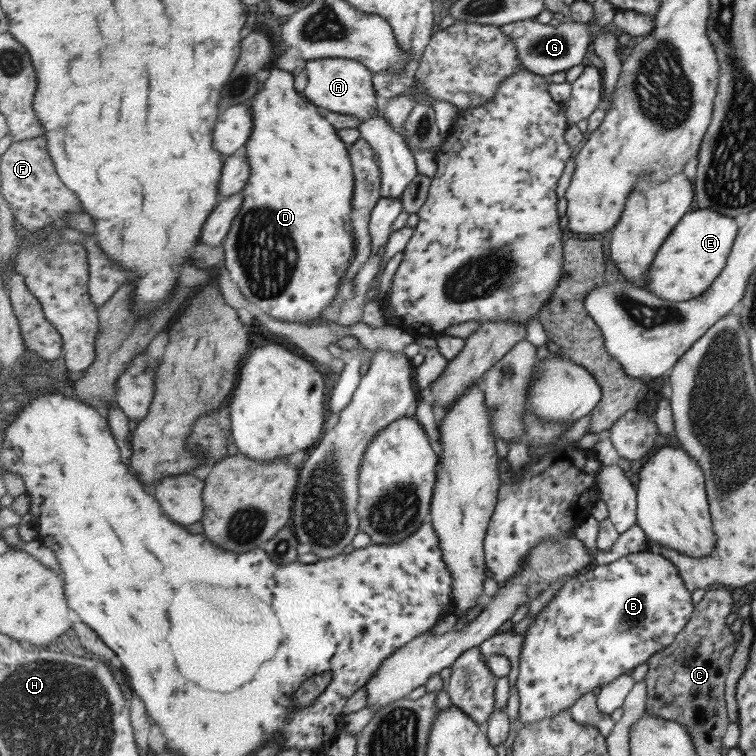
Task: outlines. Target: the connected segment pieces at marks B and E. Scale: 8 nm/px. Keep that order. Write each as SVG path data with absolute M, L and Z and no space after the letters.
M651 550L628 554L615 562L611 562L611 564L593 565L585 572L569 578L561 586L561 590L554 594L553 599L545 606L543 612L539 612L538 618L531 623L531 626L525 632L525 644L523 644L520 659L519 678L515 684L517 694L519 695L519 716L523 723L541 722L541 720L546 718L557 716L561 711L571 710L571 707L575 705L575 702L581 696L589 692L598 692L603 685L613 682L613 680L627 674L629 670L633 670L640 664L648 663L651 658L660 654L666 646L672 645L685 629L685 626L692 621L693 613L696 612L696 605L691 600L691 594L685 587L684 578L681 577L680 570L673 563L672 559L662 553L653 553Z
M698 208L695 211L689 211L667 238L660 253L656 255L652 270L649 270L647 288L651 290L651 293L670 301L688 301L700 297L724 272L724 268L728 265L729 255L736 245L739 230L740 220L719 214L715 210Z

